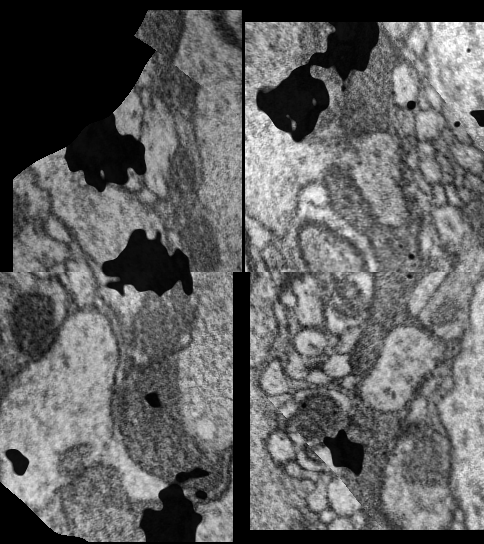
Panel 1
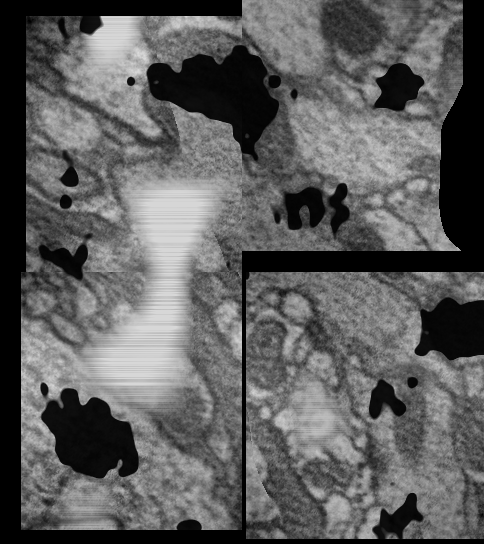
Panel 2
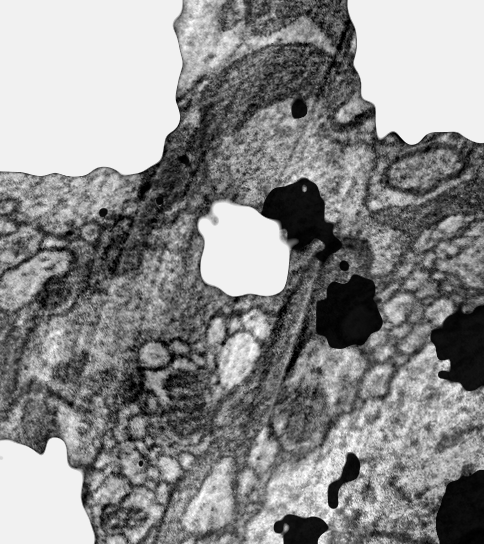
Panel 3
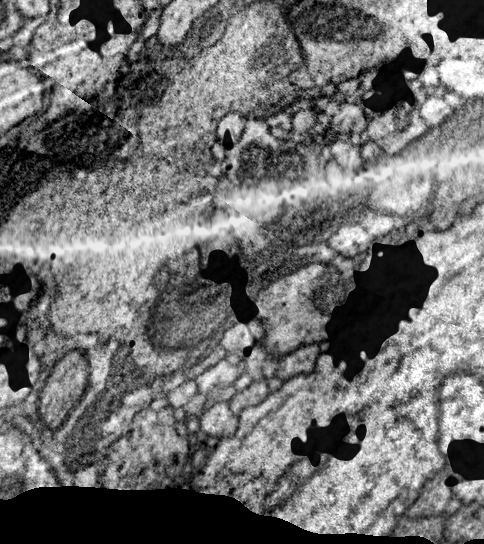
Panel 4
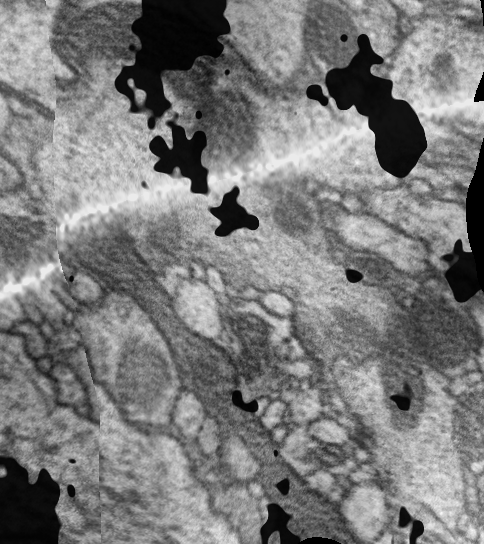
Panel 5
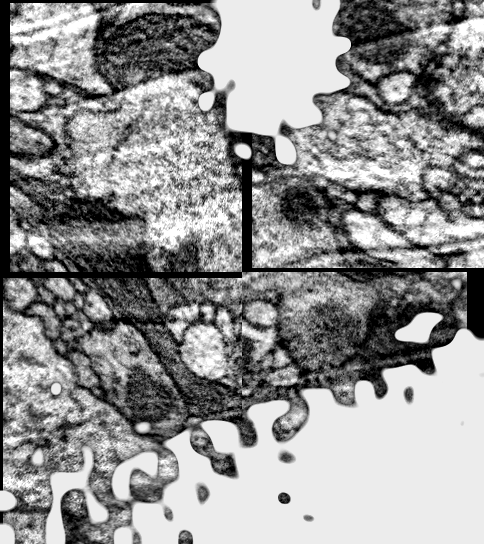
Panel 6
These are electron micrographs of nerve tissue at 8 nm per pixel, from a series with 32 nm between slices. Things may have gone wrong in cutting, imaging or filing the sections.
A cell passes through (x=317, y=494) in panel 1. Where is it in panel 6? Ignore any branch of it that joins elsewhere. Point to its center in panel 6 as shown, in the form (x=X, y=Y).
(x=223, y=320)

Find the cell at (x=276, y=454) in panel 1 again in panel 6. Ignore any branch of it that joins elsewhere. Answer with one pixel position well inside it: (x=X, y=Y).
(x=263, y=314)

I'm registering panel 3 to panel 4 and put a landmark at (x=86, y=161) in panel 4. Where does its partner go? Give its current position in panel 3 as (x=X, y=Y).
(x=200, y=168)

